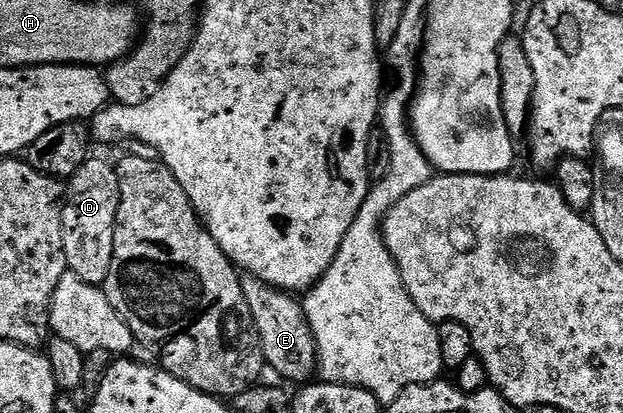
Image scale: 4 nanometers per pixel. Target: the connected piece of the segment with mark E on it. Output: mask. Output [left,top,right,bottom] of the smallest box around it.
[241,277,317,384]

